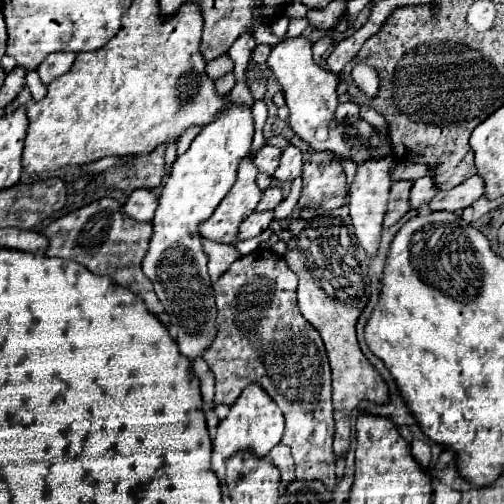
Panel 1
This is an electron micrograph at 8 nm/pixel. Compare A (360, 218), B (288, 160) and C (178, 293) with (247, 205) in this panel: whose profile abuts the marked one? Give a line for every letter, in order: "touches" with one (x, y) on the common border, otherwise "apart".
A: apart
B: apart
C: touches (221, 199)

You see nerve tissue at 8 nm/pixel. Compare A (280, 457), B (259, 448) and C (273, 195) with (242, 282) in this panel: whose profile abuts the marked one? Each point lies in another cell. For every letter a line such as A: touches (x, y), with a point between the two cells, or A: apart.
A: touches (291, 456)
B: touches (273, 402)
C: apart

